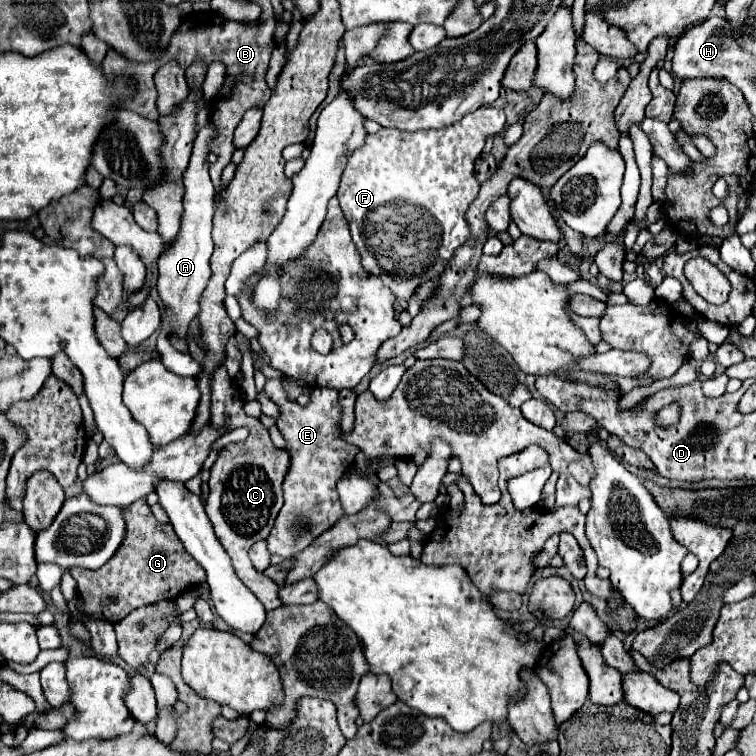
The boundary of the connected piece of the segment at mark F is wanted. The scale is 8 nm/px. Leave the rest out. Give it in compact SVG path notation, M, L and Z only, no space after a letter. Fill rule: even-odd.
M483 106L467 114L457 124L441 130L407 132L397 128L381 128L375 134L367 134L365 144L349 154L337 198L349 222L351 238L361 254L363 270L381 278L395 298L407 302L423 282L437 278L459 244L467 240L469 228L465 222L465 212L479 192L479 182L475 180L475 160L481 156L485 138L501 132L503 126L503 110ZM379 230L385 230L385 242L367 242L367 238Z

